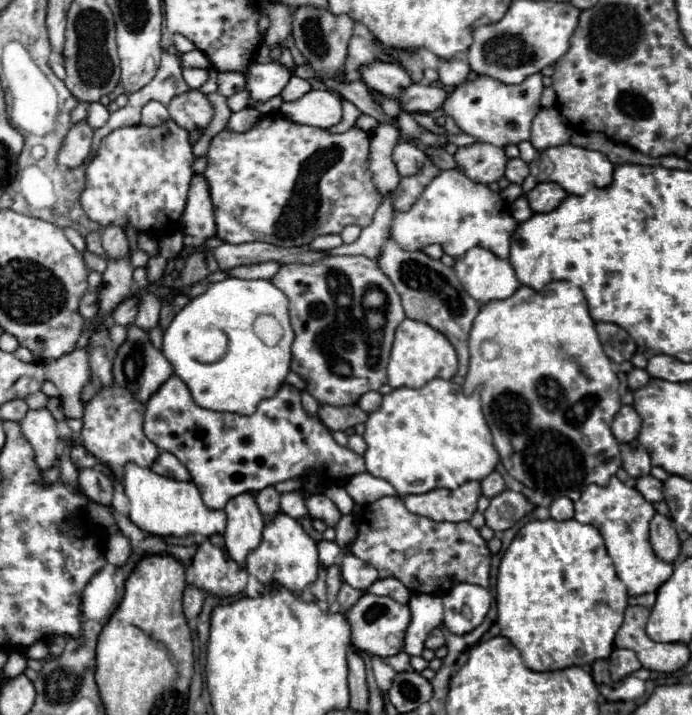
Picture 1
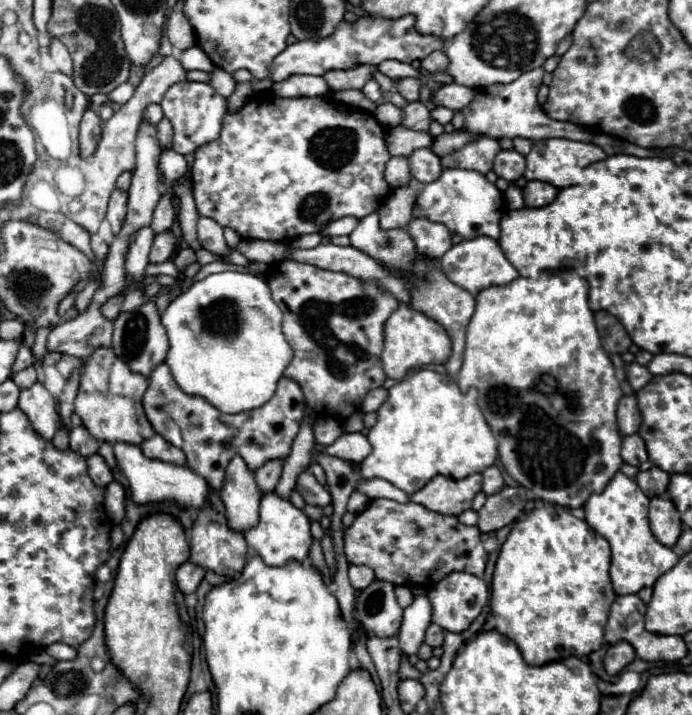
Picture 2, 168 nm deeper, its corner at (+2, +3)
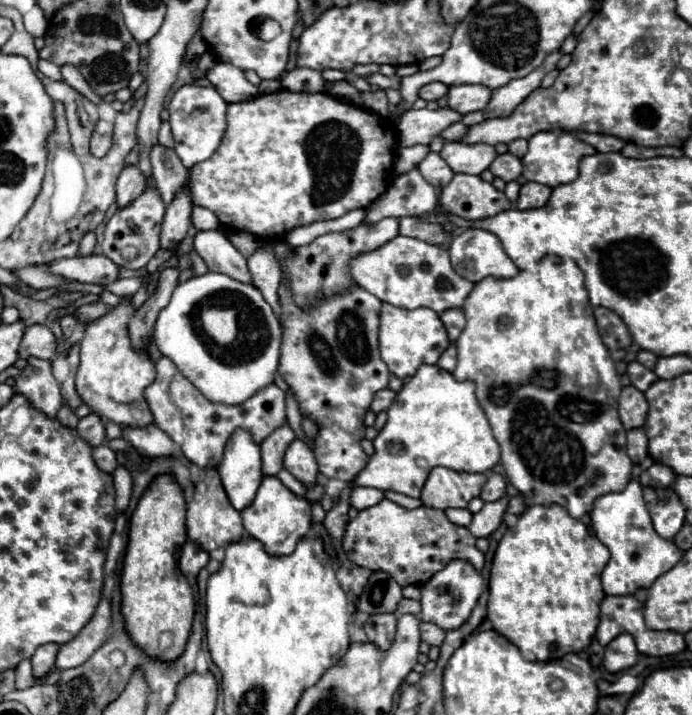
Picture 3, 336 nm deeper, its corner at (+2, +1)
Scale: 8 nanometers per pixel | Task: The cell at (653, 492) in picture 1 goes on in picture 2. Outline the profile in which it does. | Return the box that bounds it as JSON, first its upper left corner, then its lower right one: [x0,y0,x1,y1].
[635,467,669,497]

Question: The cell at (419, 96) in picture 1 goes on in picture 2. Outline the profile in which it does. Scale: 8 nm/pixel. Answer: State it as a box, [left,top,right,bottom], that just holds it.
[431,83,473,111]

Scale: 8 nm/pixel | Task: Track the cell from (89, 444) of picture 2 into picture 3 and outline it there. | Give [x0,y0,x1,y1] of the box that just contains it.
[77,413,105,447]

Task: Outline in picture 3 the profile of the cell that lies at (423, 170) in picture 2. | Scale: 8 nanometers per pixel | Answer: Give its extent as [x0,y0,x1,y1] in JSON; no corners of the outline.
[419,153,453,187]

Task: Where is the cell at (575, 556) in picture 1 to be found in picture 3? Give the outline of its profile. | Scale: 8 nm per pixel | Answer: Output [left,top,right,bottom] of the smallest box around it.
[487,505,609,661]

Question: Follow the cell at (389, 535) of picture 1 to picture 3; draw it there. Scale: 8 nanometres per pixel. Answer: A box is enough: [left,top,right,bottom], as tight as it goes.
[343,499,483,587]

